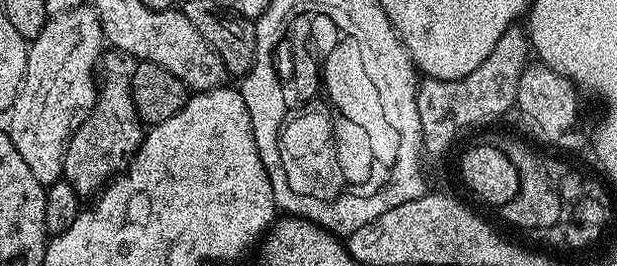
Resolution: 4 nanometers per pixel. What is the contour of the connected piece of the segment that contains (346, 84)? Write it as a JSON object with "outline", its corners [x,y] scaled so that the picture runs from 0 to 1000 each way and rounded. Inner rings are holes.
{"outline":[[[579,150],[556,154],[535,222],[533,331],[527,342],[527,365],[553,455],[585,466],[608,519],[601,526],[608,602],[634,639],[643,602],[643,496],[637,496],[637,466],[630,466],[618,421],[618,361],[611,361],[611,331],[605,331],[605,301],[598,301],[595,233],[585,226],[585,180]]]}

